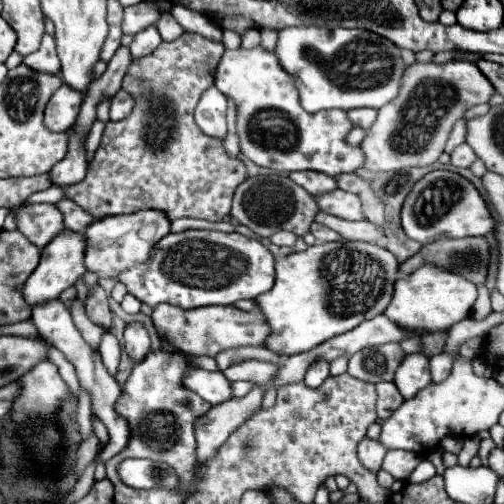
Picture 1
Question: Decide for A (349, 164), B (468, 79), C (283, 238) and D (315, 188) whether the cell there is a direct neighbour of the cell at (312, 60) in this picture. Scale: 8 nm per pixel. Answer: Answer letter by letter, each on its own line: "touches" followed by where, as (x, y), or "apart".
A: touches (298, 90)
B: touches (398, 92)
C: apart
D: apart

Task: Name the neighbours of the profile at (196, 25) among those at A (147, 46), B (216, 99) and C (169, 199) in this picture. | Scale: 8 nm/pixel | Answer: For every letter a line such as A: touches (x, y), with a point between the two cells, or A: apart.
A: apart
B: apart
C: touches (204, 36)

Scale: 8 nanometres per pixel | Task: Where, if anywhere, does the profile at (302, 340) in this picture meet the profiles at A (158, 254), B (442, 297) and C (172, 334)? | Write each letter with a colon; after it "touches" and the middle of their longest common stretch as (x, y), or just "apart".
A: touches (274, 279)
B: touches (392, 294)
C: touches (268, 324)

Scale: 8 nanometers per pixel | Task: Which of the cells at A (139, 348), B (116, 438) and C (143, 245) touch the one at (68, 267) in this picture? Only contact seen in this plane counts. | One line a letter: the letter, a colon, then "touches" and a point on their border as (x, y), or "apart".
A: apart
B: touches (45, 303)
C: touches (84, 252)

